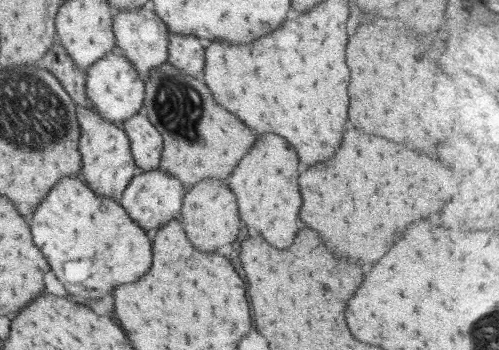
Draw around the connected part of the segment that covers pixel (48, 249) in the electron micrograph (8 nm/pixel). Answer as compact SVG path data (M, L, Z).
M64 178L52 192L42 200L38 210L32 216L32 238L34 244L46 254L52 272L58 276L58 280L64 284L66 292L74 296L82 294L78 298L104 298L110 296L112 290L118 284L130 284L140 280L152 266L152 244L150 238L144 234L142 228L138 228L132 218L128 216L126 209L121 206L118 200L107 196L96 196L94 191L76 178Z

